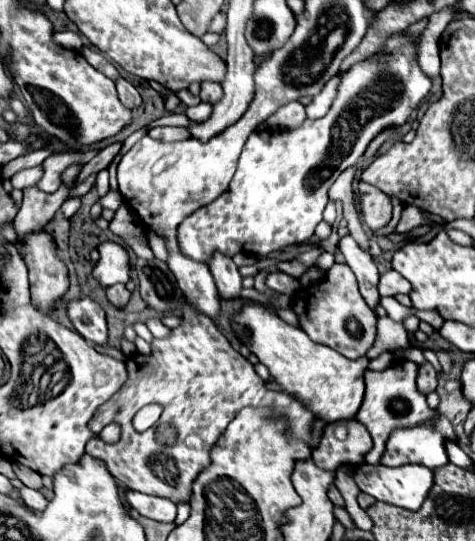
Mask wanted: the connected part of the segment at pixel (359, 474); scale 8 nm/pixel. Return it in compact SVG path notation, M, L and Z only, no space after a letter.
M361 463L353 469L353 477L359 489L377 501L385 501L403 509L419 509L433 487L433 471L425 469L423 465L401 465L401 467L385 467L385 465L369 465Z

